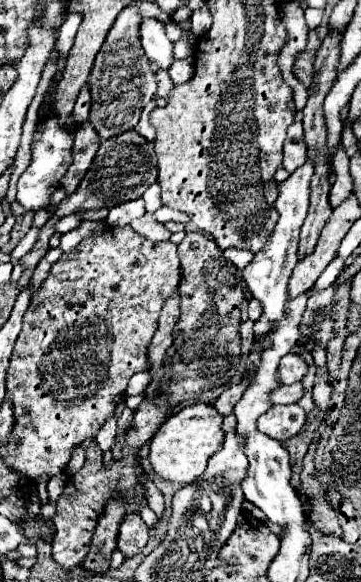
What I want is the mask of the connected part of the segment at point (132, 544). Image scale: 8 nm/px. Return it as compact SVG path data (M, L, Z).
M126 515L120 525L118 535L118 549L124 553L124 557L132 557L140 553L148 543L148 527L140 519L140 515Z

